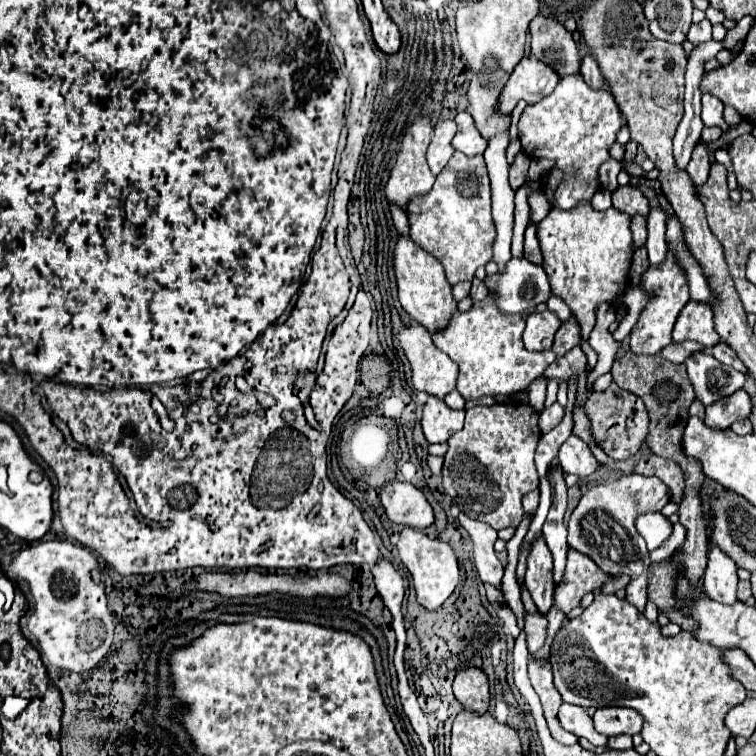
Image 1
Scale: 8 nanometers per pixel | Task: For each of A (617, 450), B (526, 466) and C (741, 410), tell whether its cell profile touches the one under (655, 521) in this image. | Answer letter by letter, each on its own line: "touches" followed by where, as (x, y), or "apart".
A: apart
B: apart
C: apart

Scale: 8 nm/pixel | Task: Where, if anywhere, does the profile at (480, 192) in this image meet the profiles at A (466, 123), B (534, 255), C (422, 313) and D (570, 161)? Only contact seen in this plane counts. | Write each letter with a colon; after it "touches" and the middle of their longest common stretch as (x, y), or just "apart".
A: touches (466, 154)
B: apart
C: touches (433, 256)
D: apart

